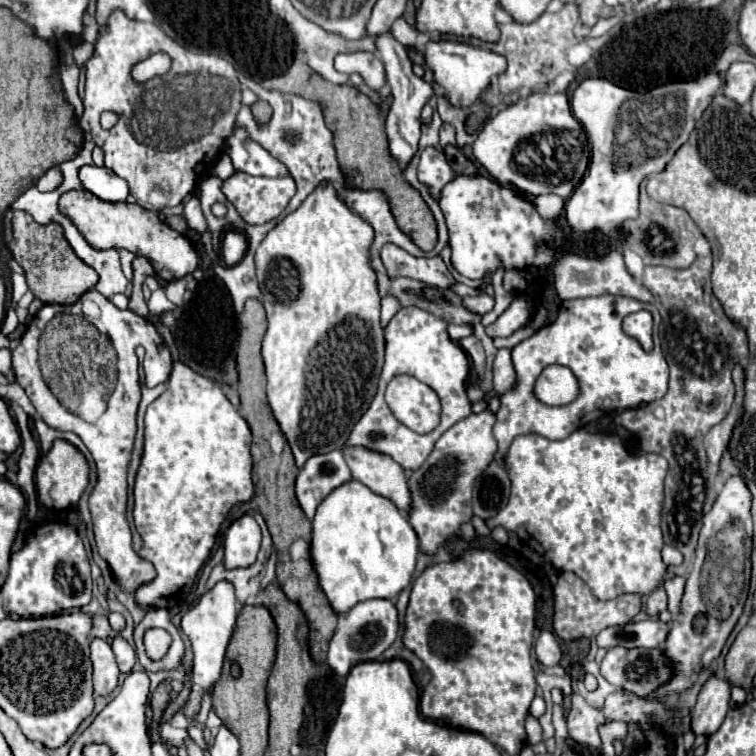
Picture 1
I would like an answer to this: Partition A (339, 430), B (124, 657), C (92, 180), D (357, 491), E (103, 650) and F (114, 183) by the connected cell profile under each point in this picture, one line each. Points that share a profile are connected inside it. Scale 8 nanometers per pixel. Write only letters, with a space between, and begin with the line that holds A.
A
B
C F
D
E

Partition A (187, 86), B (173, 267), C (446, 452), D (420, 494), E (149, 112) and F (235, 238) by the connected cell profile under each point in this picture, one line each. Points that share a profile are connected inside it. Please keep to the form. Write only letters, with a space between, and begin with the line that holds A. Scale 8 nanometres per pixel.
A E
B
C D
F

